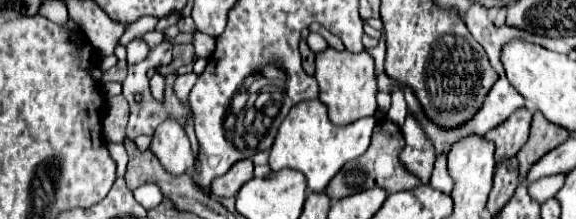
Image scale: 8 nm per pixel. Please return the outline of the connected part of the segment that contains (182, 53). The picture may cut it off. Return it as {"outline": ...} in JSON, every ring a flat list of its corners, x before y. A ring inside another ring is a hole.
{"outline":[[192,44,178,45,173,48,173,61,168,66,155,68,163,77,173,73,180,66,191,63,195,58,195,52]]}

